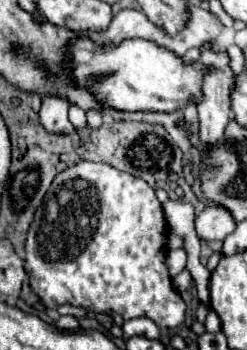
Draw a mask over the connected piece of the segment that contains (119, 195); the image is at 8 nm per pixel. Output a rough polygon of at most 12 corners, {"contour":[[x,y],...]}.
{"contour":[[86,160],[26,238],[30,288],[160,328],[186,304],[154,190]]}

